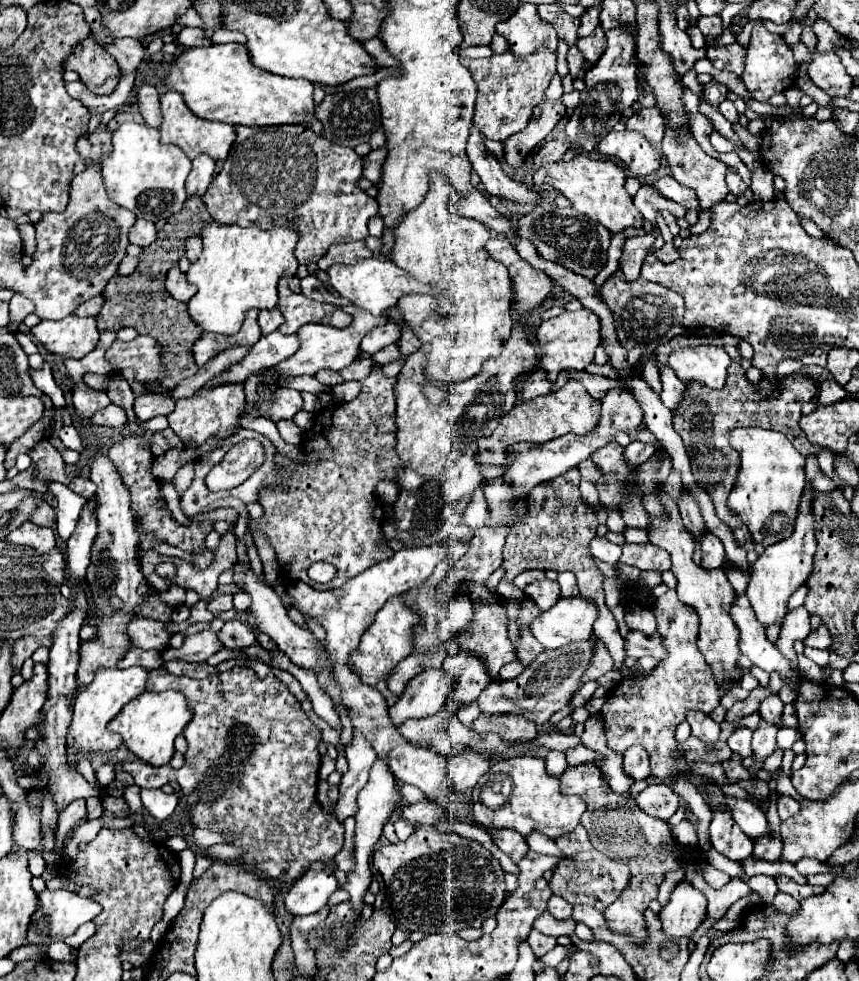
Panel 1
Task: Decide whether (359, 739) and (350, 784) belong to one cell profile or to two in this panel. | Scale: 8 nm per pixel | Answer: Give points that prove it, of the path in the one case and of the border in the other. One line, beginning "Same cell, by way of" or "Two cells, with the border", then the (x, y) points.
Same cell, by way of (359, 762)

